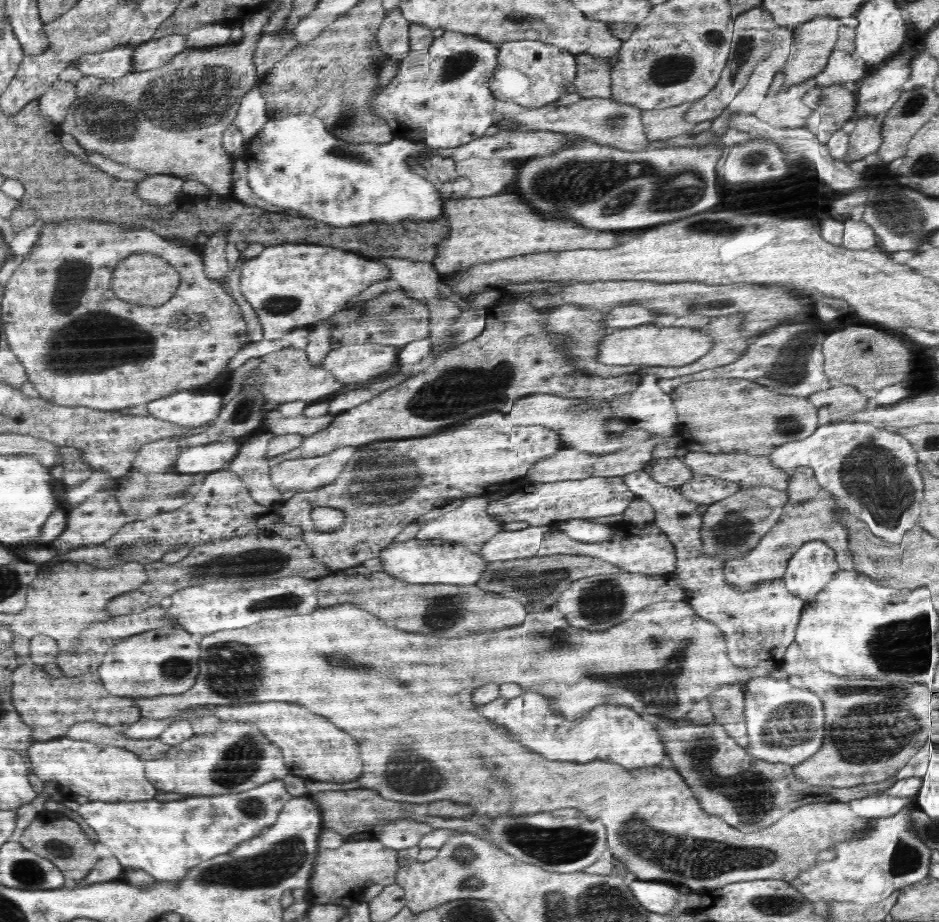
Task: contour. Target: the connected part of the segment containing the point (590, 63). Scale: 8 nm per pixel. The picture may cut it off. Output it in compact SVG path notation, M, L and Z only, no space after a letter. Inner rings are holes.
M587 52L575 56L576 79L573 83L581 98L612 96L612 66L608 59L597 59Z

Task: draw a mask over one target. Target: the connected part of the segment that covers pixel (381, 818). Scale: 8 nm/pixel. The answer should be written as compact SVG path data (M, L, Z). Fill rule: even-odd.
M371 789L348 790L348 792L320 792L312 800L319 806L323 827L338 832L346 842L377 840L384 826L390 822L405 819L404 815L412 810L412 805L386 800Z

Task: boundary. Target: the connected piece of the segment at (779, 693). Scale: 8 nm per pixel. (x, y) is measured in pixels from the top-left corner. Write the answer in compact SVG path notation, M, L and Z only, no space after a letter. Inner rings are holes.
M756 677L746 682L744 690L744 718L746 728L748 728L748 746L745 748L750 756L760 759L766 764L781 763L788 765L798 765L804 760L812 757L813 754L821 749L822 736L825 734L825 712L823 702L810 690L800 690L800 688L792 687L786 678Z

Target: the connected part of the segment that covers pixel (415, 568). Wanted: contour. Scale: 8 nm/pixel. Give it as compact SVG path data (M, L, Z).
M412 538L398 544L382 547L379 554L386 573L410 584L475 585L486 570L487 560L480 553L468 550L462 543L440 539L420 540Z

